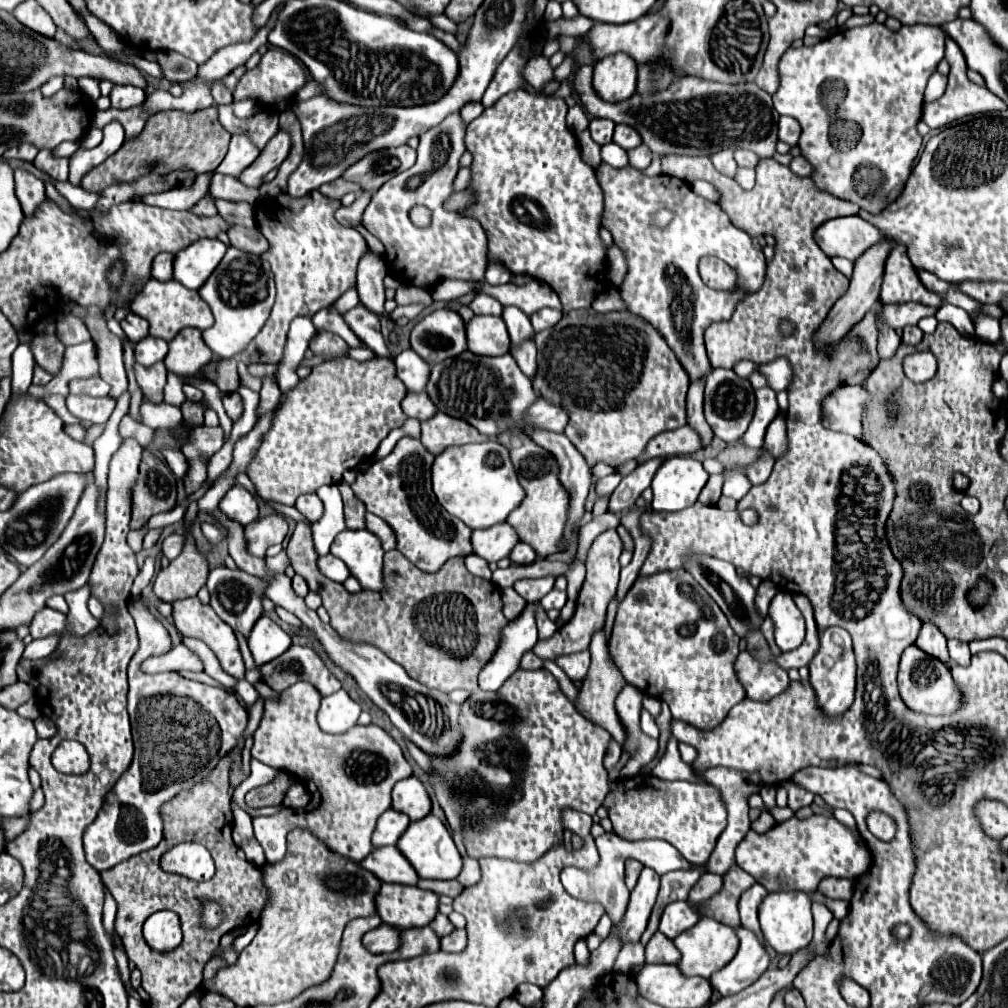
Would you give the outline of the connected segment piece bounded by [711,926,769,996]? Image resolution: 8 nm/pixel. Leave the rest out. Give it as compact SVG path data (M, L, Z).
M745 926L737 928L741 940L735 958L711 976L711 984L721 992L721 996L733 996L739 990L751 986L769 968L769 954L761 940Z

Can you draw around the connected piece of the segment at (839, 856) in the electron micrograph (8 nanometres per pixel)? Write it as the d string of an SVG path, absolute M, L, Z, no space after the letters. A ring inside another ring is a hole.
M813 814L807 820L791 818L775 824L765 834L753 830L737 846L737 866L751 874L769 892L803 890L811 894L825 876L855 880L871 866L871 854L857 842L853 832L839 824L833 816Z

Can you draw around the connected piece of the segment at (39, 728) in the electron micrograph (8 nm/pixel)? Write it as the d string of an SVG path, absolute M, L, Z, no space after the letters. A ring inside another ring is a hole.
M37 718L34 721L34 726L38 738L41 739L53 737L57 732L54 722L51 722L49 718Z

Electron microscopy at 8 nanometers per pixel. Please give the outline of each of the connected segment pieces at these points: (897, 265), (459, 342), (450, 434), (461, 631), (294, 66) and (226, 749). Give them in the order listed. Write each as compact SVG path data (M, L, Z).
M893 246L885 260L883 284L879 292L881 304L903 304L903 302L921 302L925 306L941 306L939 296L923 288L921 280L909 258L905 256L905 248Z
M435 310L411 330L411 348L431 366L467 350L465 322L459 312Z
M437 412L431 420L421 422L421 442L435 456L453 444L469 444L485 440L489 438L479 434L471 424L465 424L465 420L457 420L445 412Z
M297 522L293 536L287 546L287 554L291 558L293 570L305 578L311 592L317 592L323 598L323 606L331 616L333 630L355 644L371 644L385 652L391 660L401 664L407 674L421 684L441 690L441 692L453 692L453 690L477 690L477 676L481 668L493 658L493 654L499 648L501 630L507 624L507 618L503 616L503 602L501 602L501 590L491 582L483 578L475 578L463 564L463 558L451 558L443 564L443 568L435 574L427 574L419 570L415 564L411 564L401 552L389 550L385 552L383 560L383 580L385 590L381 592L369 592L361 590L357 594L351 594L345 590L343 584L327 580L327 576L321 576L317 568L319 554L315 552L311 524Z
M269 48L267 54L263 54L261 62L245 72L233 92L233 98L235 100L243 100L243 98L257 98L261 104L265 106L273 106L279 98L293 98L297 94L297 90L305 84L305 68L303 64L291 56L289 52L285 50L279 50L279 48Z
M139 598L129 602L129 614L133 616L139 632L139 650L129 664L129 716L133 726L135 756L129 772L125 772L121 780L117 780L111 794L107 794L97 820L83 834L87 862L99 872L113 868L143 850L155 848L163 838L163 804L169 802L171 796L177 796L177 792L181 792L183 788L193 788L193 784L199 784L205 776L209 776L217 762L237 746L239 738L247 728L247 710L239 704L235 694L183 678L175 672L163 672L153 676L143 674L139 670L139 664L149 656L169 652L171 638L167 630L159 624L159 620L145 610Z

